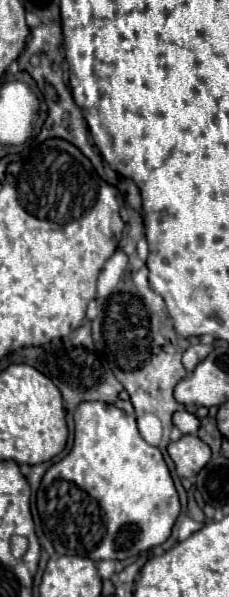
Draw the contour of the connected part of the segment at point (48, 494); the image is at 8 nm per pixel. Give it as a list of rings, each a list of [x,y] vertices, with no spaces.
[[[83,401],[75,411],[75,443],[61,461],[53,463],[37,491],[37,511],[43,521],[43,531],[57,553],[99,559],[127,559],[155,545],[161,545],[171,535],[173,523],[180,514],[180,500],[171,479],[169,467],[161,451],[139,435],[135,415],[127,415],[115,405],[99,401]]]

